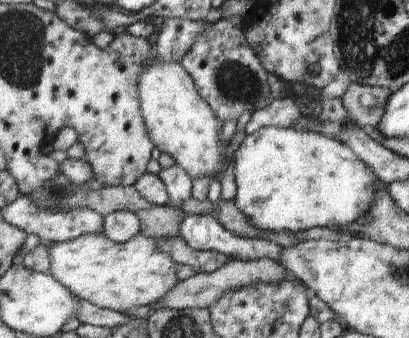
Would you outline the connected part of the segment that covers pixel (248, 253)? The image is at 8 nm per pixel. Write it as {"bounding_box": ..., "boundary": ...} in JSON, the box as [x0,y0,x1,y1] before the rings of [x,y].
{"bounding_box":[179,215,283,261],"boundary":[[[186,215],[179,224],[179,234],[193,249],[212,250],[238,261],[259,258],[279,260],[283,247],[263,239],[247,239],[229,232],[213,216]]]}

